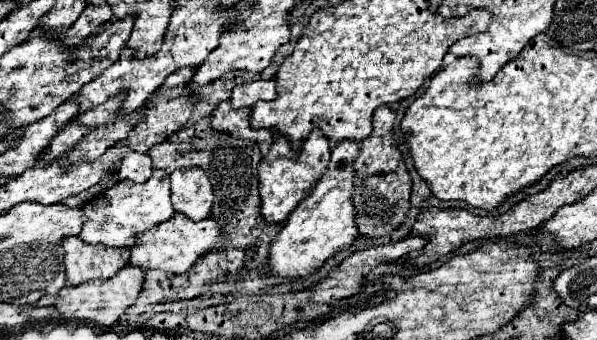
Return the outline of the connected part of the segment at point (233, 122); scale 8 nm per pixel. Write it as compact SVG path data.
M228 100L220 102L214 108L214 112L210 116L210 126L214 130L218 130L218 132L232 134L234 138L246 138L246 140L254 140L254 142L274 138L274 134L270 134L270 130L254 130L254 128L250 128L250 108L234 110Z

